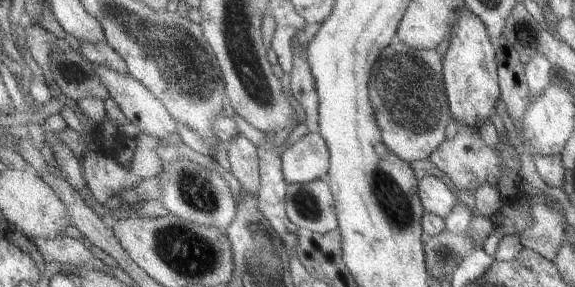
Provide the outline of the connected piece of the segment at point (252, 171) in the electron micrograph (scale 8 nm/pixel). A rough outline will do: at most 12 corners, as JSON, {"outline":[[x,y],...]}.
{"outline":[[240,134],[228,143],[232,172],[243,188],[260,196],[258,146]]}

